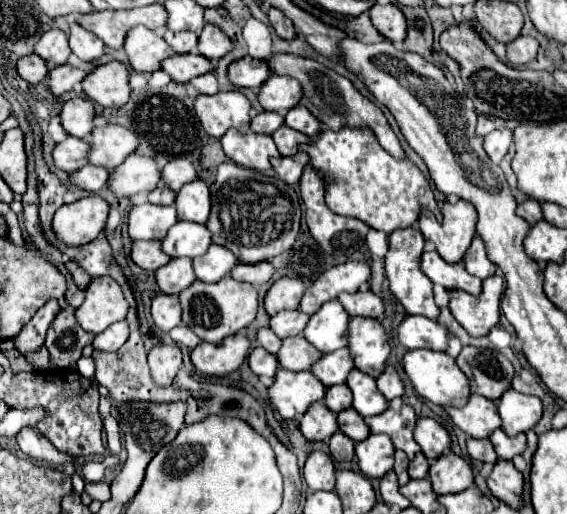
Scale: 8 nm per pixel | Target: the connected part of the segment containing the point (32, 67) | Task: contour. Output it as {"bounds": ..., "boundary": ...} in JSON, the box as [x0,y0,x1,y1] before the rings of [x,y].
{"bounds":[16,55,48,85],"boundary":[[[30,55],[30,57],[22,57],[16,61],[16,71],[24,81],[36,85],[36,83],[42,83],[46,79],[48,65],[40,57]]]}

